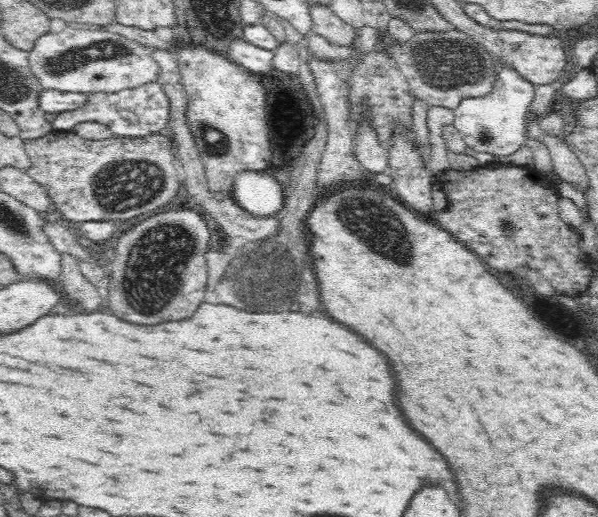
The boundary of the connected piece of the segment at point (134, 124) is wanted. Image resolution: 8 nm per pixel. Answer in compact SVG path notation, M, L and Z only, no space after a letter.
M152 82L116 93L90 93L88 103L80 109L57 113L52 119L52 127L54 130L72 131L73 125L78 122L92 120L108 126L116 136L143 136L163 133L166 130L168 118L169 98L160 82Z

